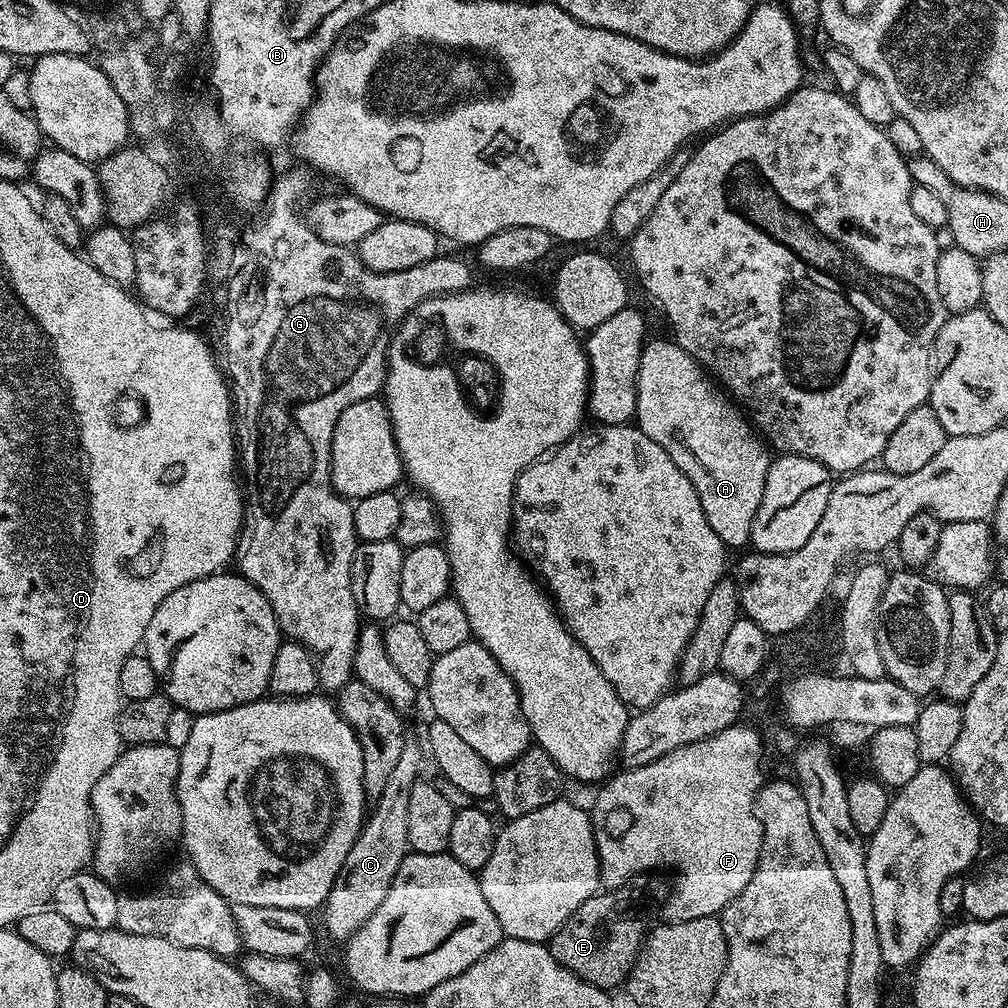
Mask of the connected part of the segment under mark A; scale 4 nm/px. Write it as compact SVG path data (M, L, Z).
M649 339L642 350L642 358L638 362L638 382L636 383L638 398L636 399L635 423L646 434L646 438L654 438L654 442L658 442L658 446L662 446L662 450L666 450L666 454L670 454L670 458L678 466L678 470L682 470L682 474L686 474L686 478L690 478L690 482L698 494L698 502L702 502L706 522L710 522L710 527L714 529L714 534L718 534L718 538L724 544L725 549L740 548L743 544L747 545L751 541L754 514L758 514L758 506L762 506L762 490L766 490L766 476L773 461L773 457L768 456L768 452L770 453L769 445L761 439L755 427L746 419L745 413L721 391L717 381L700 367L700 363L689 352L682 350L682 346L676 343L675 339L667 339Z

